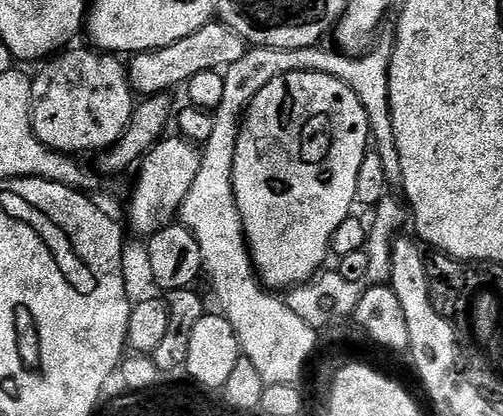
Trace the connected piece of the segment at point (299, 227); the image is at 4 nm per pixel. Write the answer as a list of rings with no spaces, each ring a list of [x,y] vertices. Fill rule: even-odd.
[[[290,71],[281,77],[273,77],[273,81],[269,81],[269,85],[261,89],[261,93],[257,93],[251,106],[247,108],[237,132],[237,149],[233,157],[233,193],[237,201],[237,209],[241,213],[243,236],[247,238],[247,250],[251,253],[255,274],[259,276],[259,281],[264,287],[290,289],[308,283],[311,278],[319,274],[326,264],[323,262],[331,255],[333,233],[337,233],[341,221],[352,218],[354,211],[351,210],[357,207],[357,173],[361,169],[361,161],[369,153],[370,139],[369,121],[365,117],[365,109],[361,101],[357,101],[357,93],[353,93],[353,89],[349,89],[349,85],[345,85],[337,77],[316,71]]]

